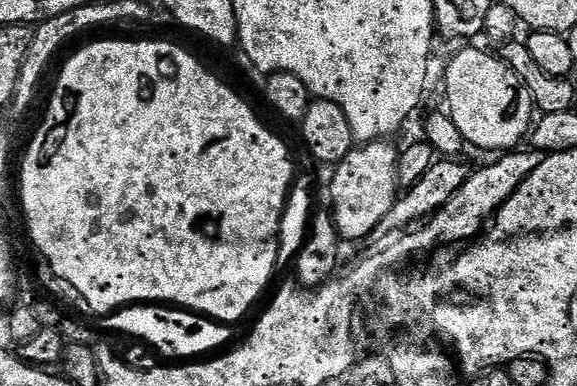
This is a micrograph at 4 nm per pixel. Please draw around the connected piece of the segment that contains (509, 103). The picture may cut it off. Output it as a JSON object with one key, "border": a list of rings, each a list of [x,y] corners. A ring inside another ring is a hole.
{"border":[[[466,45],[462,52],[446,67],[446,99],[450,102],[448,114],[452,121],[456,121],[456,129],[466,139],[471,148],[483,147],[486,151],[498,151],[506,153],[517,148],[518,142],[527,138],[532,124],[536,119],[534,98],[528,93],[528,89],[516,77],[516,73],[503,63],[497,54],[489,55],[486,51],[477,51],[474,45]]]}

